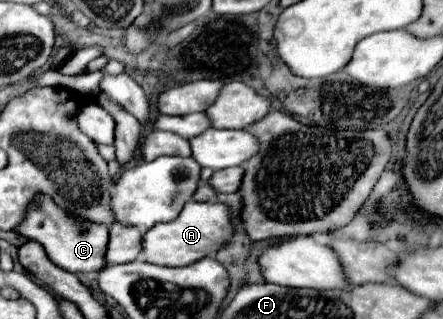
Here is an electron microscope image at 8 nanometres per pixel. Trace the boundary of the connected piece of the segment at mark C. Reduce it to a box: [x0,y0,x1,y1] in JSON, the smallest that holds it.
[17,196,109,272]

